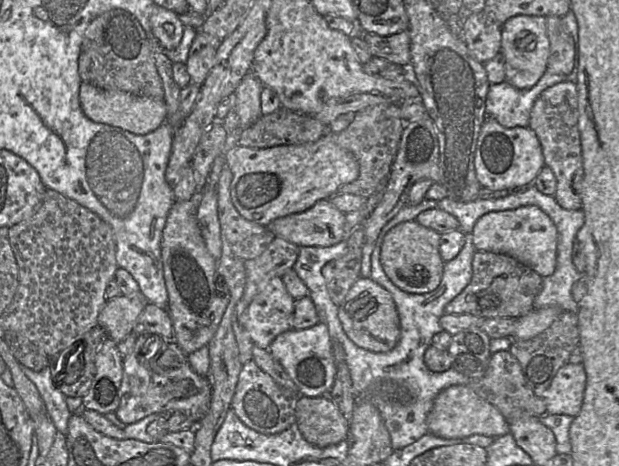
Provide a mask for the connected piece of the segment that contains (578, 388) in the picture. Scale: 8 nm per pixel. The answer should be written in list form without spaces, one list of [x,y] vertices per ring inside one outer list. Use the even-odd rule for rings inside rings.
[[[582,363],[562,366],[544,391],[542,399],[547,413],[565,414],[573,418],[581,410],[586,387],[586,373]]]

